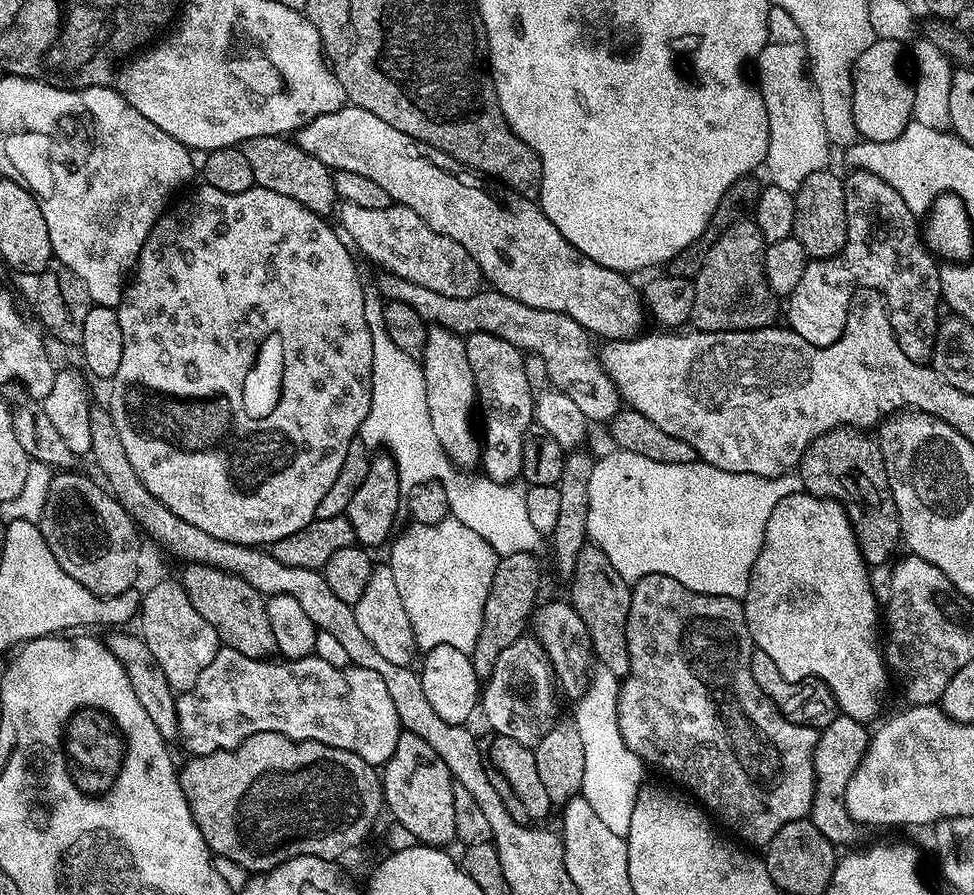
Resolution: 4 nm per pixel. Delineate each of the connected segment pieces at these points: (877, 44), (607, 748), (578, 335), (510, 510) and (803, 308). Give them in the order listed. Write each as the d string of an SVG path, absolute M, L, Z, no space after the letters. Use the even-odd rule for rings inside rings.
M873 40L852 67L854 82L854 124L861 138L870 142L890 142L906 130L913 119L915 86L909 69L904 69L905 45L893 40Z
M603 666L597 667L595 671L591 673L590 679L588 681L588 686L580 699L575 701L574 706L576 706L576 717L574 717L574 723L578 734L582 734L582 747L586 750L586 770L584 771L584 787L582 789L582 794L586 798L586 802L590 802L590 806L594 806L594 814L598 814L598 818L602 818L603 824L609 827L610 830L614 830L614 834L618 834L622 837L627 837L628 831L630 830L630 816L636 805L636 795L640 792L642 787L642 781L640 779L644 776L644 771L646 771L645 765L638 759L638 757L632 753L630 746L626 746L626 742L622 738L622 730L618 728L618 698L620 697L620 685L622 683L621 677L610 674L610 670L604 668Z
M384 270L381 273L374 281L377 293L384 296L385 301L404 302L411 306L429 325L445 328L465 338L479 332L494 334L498 338L506 338L506 342L525 354L540 356L542 362L546 362L549 385L566 394L589 422L611 421L621 411L620 391L612 385L608 371L602 366L600 352L592 345L593 337L574 322L574 318L561 312L538 310L534 306L526 306L526 302L514 302L514 298L506 298L506 294L495 290L481 290L470 298L450 298L446 294L438 294L438 290L395 276L393 272Z
M369 315L368 325L374 342L374 366L372 367L370 414L366 414L360 427L364 443L372 450L383 449L380 448L383 444L389 448L385 449L396 462L400 487L403 491L409 492L416 485L433 482L442 485L446 490L451 519L458 520L470 526L470 530L482 534L482 538L486 538L486 542L490 542L490 546L496 551L497 557L518 554L519 551L535 553L536 543L542 540L542 536L534 530L534 526L530 526L530 518L526 518L526 498L523 491L519 487L516 489L512 484L494 484L487 478L468 480L469 473L453 464L452 459L442 450L442 442L438 442L438 434L434 434L434 425L430 423L430 410L426 406L426 382L421 361L410 358L410 354L402 354L402 350L394 346L394 342L388 339L388 333L384 331L384 322L379 315Z
M861 168L847 174L843 177L848 219L846 246L828 260L809 259L798 286L786 297L787 327L814 346L830 346L840 340L848 324L852 291L877 288L888 303L892 329L902 354L915 364L924 364L932 359L938 327L936 311L942 308L937 257L926 247L921 229L916 229L917 216L894 186Z

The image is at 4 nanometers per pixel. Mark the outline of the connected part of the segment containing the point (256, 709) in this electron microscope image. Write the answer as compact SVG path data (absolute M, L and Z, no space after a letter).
M221 647L214 662L202 670L198 682L176 698L180 740L188 754L205 756L236 748L254 734L277 732L291 740L313 740L326 746L338 746L358 754L367 764L382 766L394 754L402 731L398 710L386 690L386 682L374 670L351 666L336 669L315 654L287 660L285 658L257 658L238 654L238 650Z

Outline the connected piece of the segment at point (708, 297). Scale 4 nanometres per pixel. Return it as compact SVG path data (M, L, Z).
M745 218L734 222L710 246L710 250L704 259L702 270L694 278L696 289L694 290L694 310L690 321L693 329L701 332L753 332L759 328L771 328L777 323L776 315L781 315L782 308L778 305L778 297L770 290L764 273L764 249L766 245L762 234L758 230L755 219Z

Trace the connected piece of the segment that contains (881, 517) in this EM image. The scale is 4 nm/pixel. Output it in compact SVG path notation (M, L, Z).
M847 426L831 428L826 434L814 438L814 442L805 450L798 465L798 480L803 491L811 496L836 500L844 507L865 564L887 565L893 559L892 551L896 544L898 548L902 540L900 519L894 494L890 490L880 441L875 435Z

